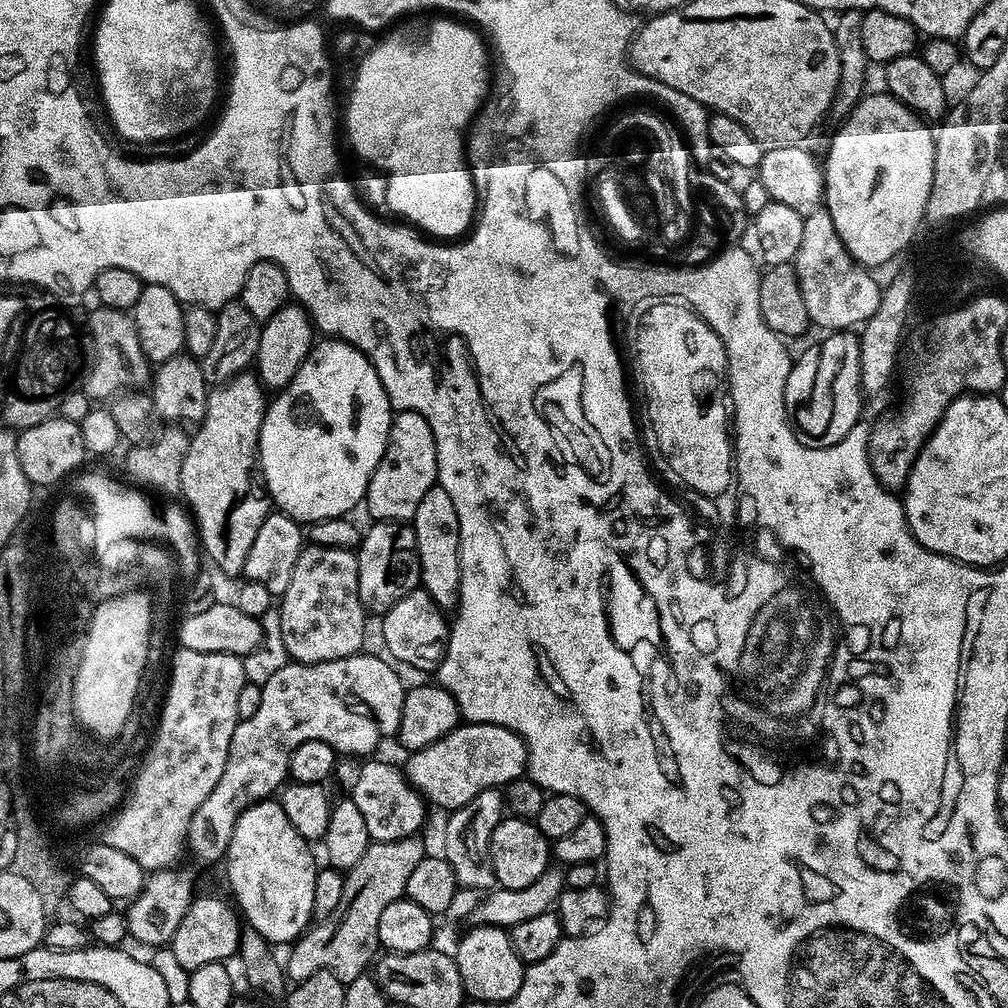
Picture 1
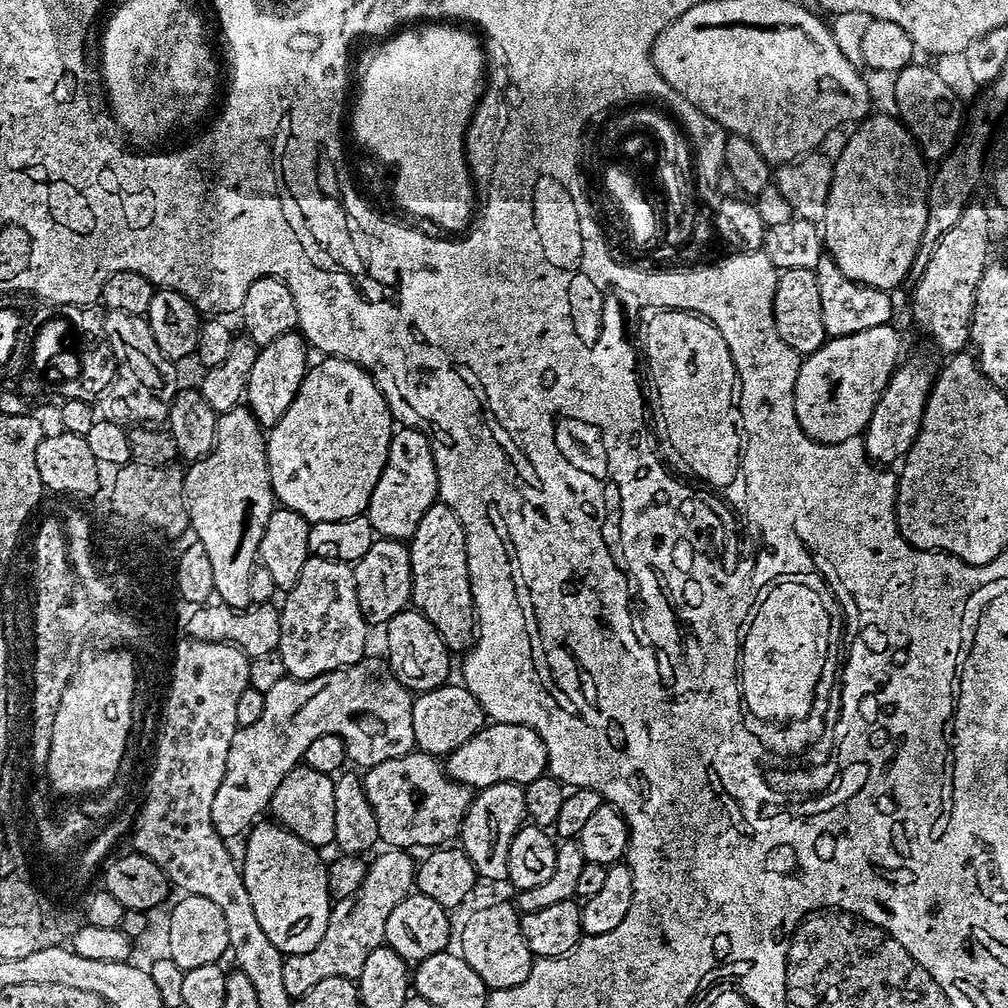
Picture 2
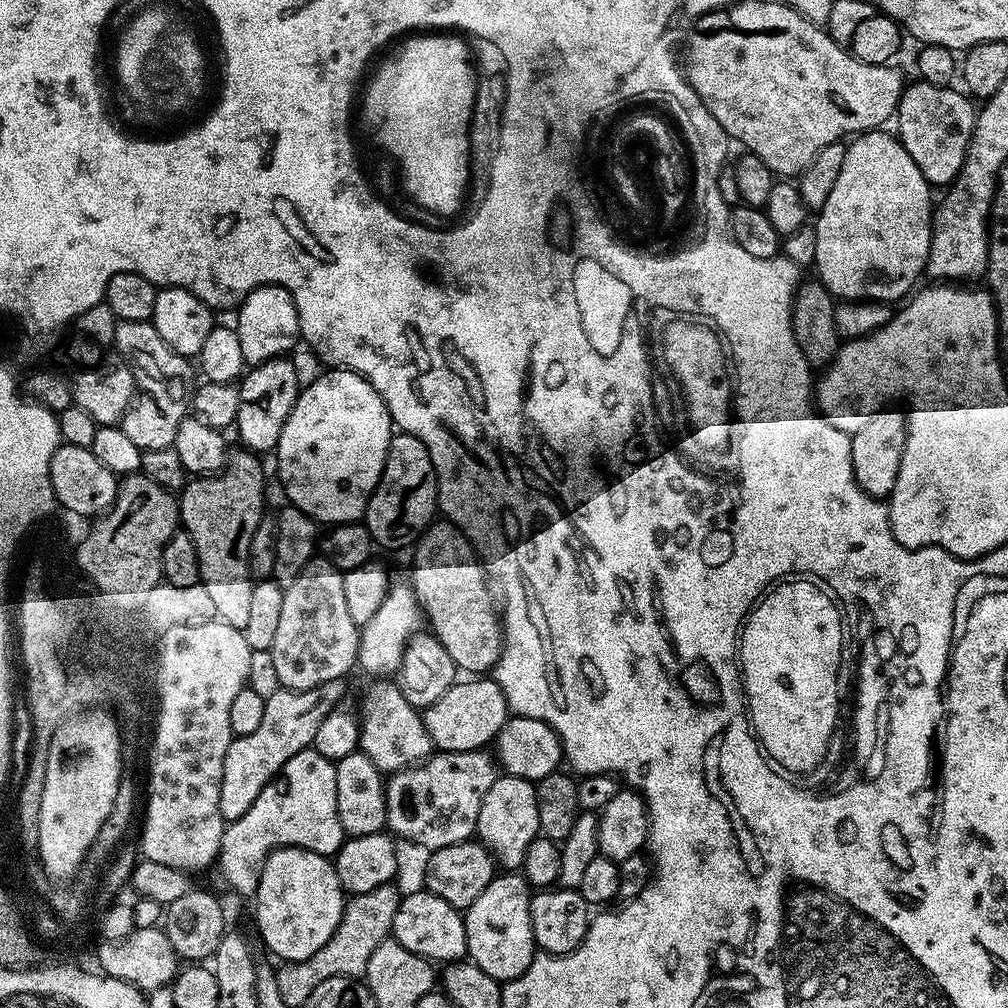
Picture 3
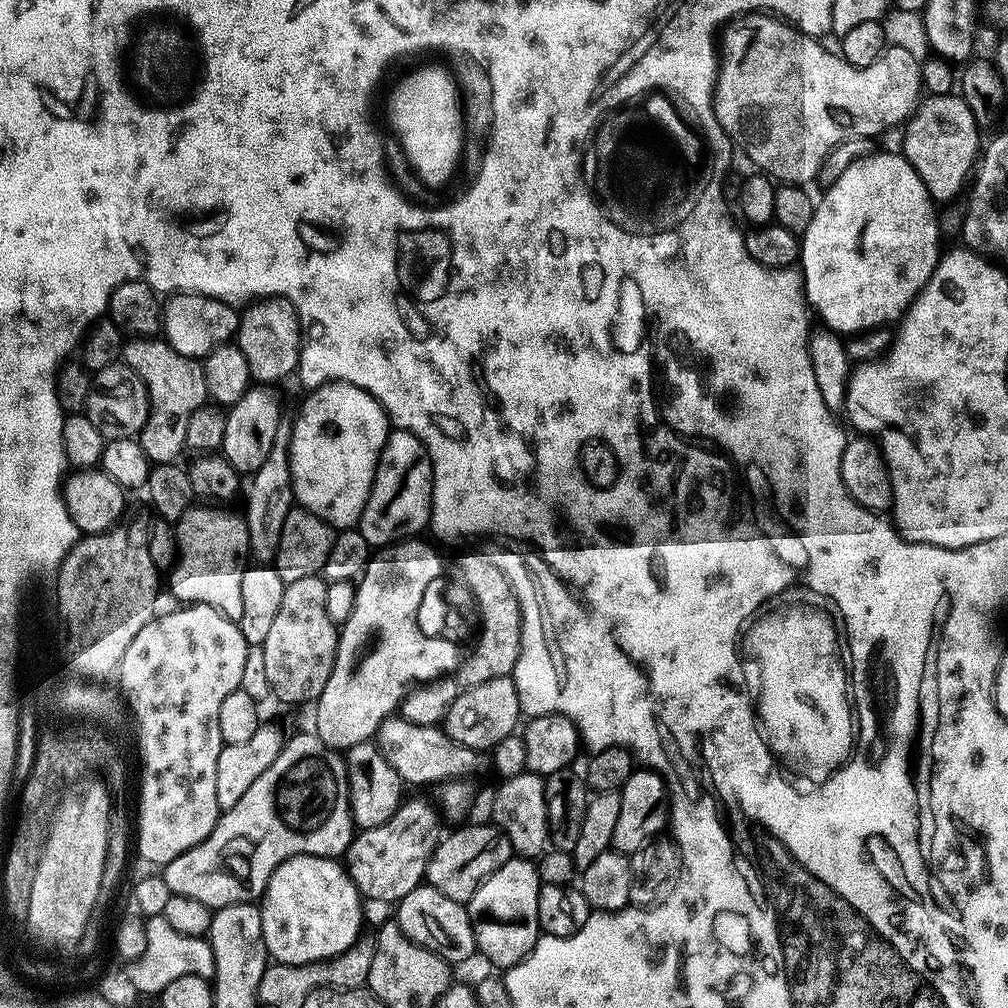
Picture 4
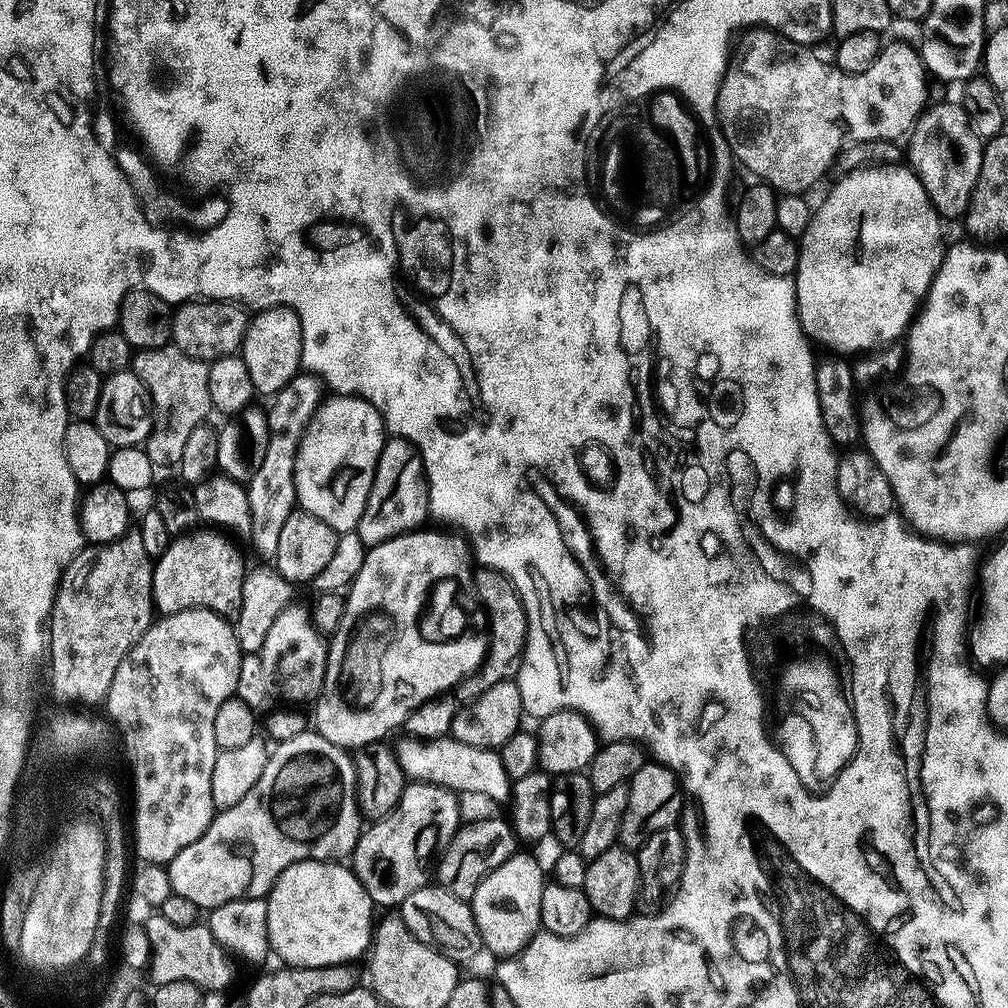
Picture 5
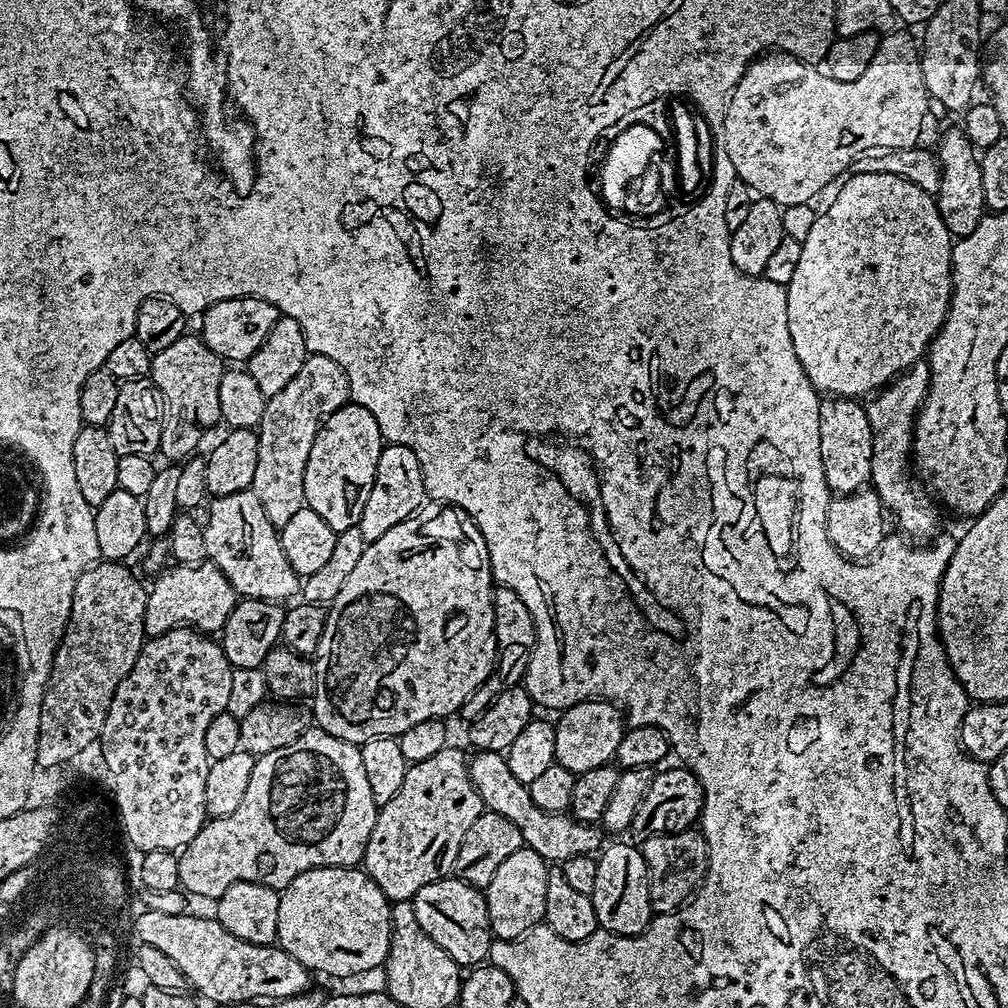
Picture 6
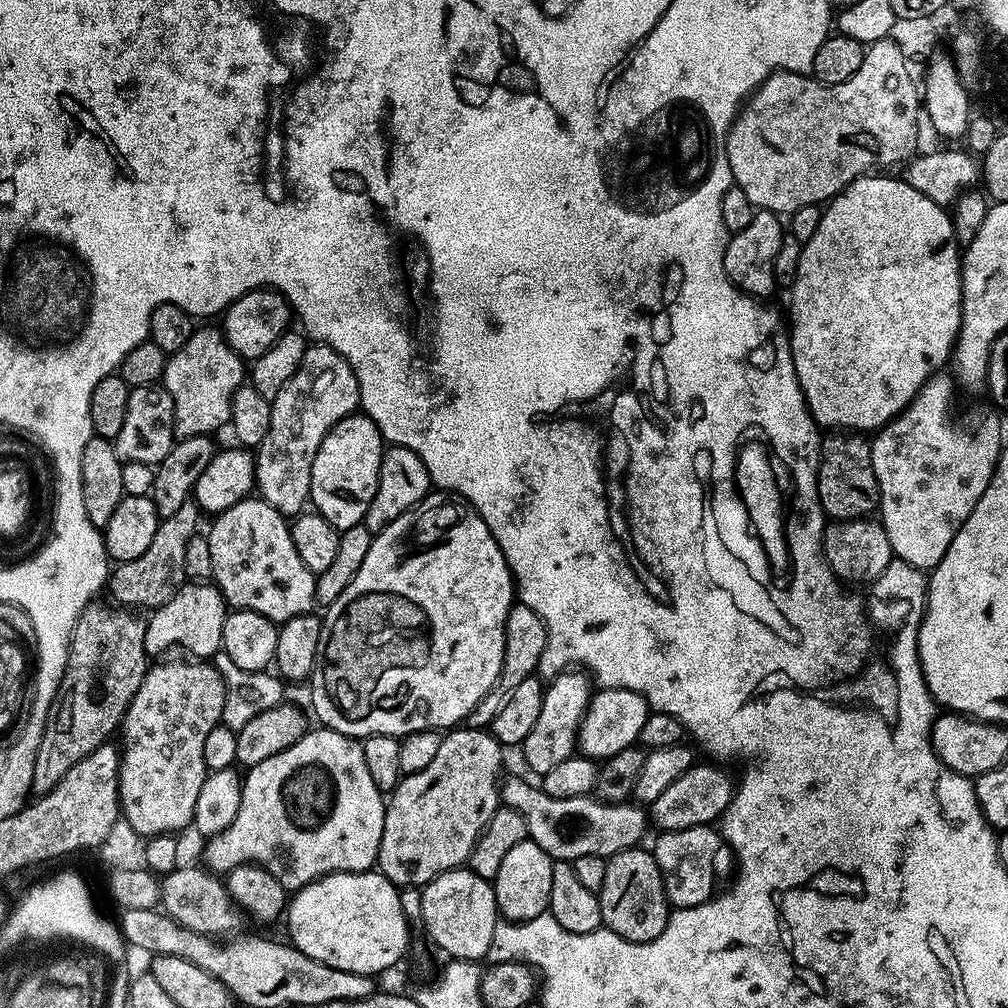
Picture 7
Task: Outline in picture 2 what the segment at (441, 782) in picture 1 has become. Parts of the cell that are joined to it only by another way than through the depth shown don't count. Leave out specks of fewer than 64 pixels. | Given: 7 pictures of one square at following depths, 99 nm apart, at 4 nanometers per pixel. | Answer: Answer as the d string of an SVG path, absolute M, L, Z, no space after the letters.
M485 723L474 735L453 749L443 761L448 777L473 790L494 786L498 782L510 782L527 786L545 775L548 755L542 738L525 724Z

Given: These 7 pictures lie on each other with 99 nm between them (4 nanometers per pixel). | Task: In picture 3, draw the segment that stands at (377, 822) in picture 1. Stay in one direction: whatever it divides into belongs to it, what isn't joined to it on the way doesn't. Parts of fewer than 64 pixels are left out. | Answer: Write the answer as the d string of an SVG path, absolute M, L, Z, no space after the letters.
M491 751L441 752L401 772L387 777L387 831L401 841L413 840L427 850L445 848L476 836L478 810L486 790L494 786L498 775L498 761Z

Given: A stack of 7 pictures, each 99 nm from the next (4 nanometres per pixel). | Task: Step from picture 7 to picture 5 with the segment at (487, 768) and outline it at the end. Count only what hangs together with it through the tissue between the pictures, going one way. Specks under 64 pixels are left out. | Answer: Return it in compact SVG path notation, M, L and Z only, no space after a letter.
M408 782L394 808L381 820L371 821L361 831L350 857L350 867L362 882L373 905L380 907L381 904L384 910L392 910L410 898L414 890L429 887L430 869L438 849L450 846L454 834L462 827L460 804L456 800L459 800L457 793L451 788L443 788L440 784Z

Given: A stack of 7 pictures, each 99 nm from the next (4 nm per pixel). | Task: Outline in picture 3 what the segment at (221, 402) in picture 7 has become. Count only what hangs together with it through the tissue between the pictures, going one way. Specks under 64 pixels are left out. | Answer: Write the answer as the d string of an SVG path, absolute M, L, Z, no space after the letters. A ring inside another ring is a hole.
M151 322L117 323L114 330L116 339L114 348L132 366L132 371L139 374L138 388L152 400L137 399L129 408L118 427L125 432L134 445L142 453L150 450L171 448L174 438L178 434L178 426L190 414L192 394L198 387L198 376L190 365L189 357L178 354L158 334L158 330ZM193 372L193 373L192 373ZM144 375L144 376L143 376Z

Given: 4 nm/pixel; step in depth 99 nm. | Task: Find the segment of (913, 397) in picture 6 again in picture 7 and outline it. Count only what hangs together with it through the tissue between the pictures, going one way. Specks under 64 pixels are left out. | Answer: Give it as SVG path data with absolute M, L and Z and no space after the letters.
M941 370L929 378L907 408L886 427L879 429L870 440L874 478L878 478L880 491L878 519L886 530L886 538L890 538L893 557L921 570L936 568L946 550L950 550L950 542L954 542L962 522L966 522L966 518L970 518L970 510L978 506L978 498L982 498L994 474L1002 447L1000 420L991 407L981 412L966 413L964 424L956 417L958 388L953 377L948 377L946 373Z

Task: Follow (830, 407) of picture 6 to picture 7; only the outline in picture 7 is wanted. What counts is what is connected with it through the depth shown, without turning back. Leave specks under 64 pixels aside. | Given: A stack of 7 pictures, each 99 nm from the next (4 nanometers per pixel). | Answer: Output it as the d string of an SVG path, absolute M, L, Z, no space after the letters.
M836 430L820 442L820 464L816 467L820 511L829 521L863 520L877 511L880 503L878 478L874 478L872 445L863 435Z

